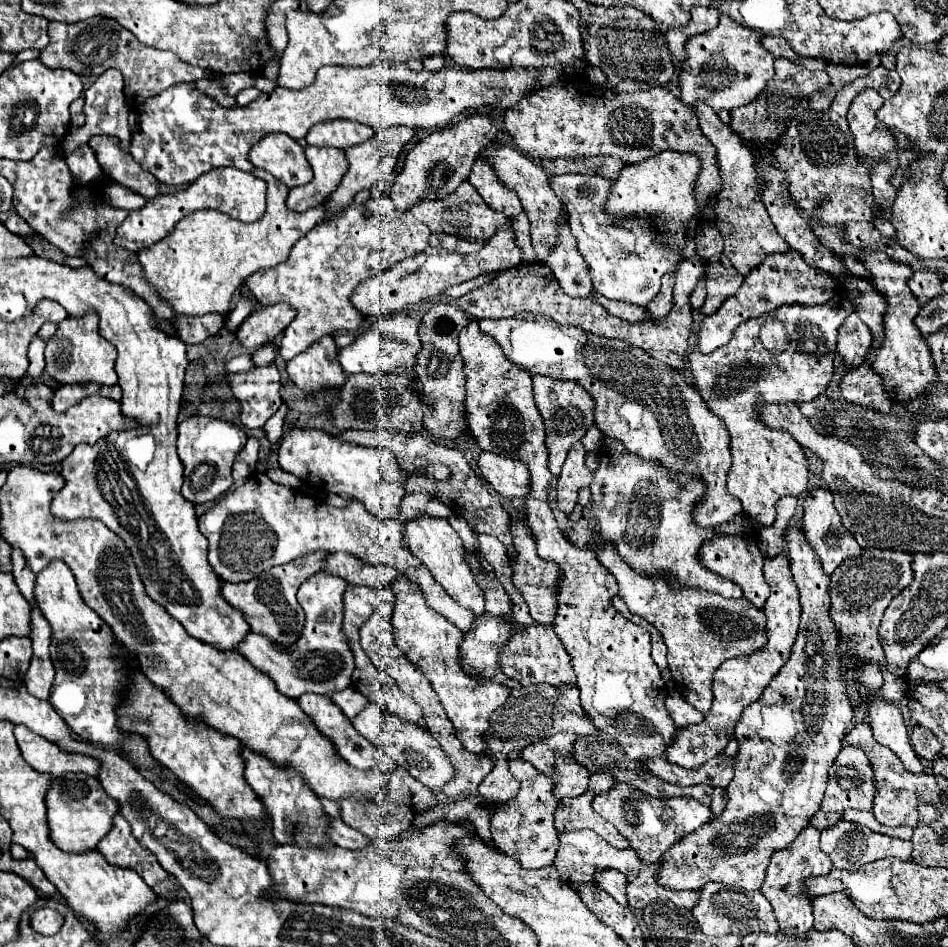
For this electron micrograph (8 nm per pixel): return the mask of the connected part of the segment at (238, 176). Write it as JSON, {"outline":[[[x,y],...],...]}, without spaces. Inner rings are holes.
{"outline":[[[233,168],[213,170],[197,178],[197,182],[193,182],[189,188],[179,190],[175,194],[167,194],[167,196],[161,194],[153,200],[147,200],[145,208],[129,212],[125,222],[117,228],[115,242],[117,246],[123,246],[125,250],[141,252],[149,248],[151,244],[163,240],[175,228],[179,220],[183,220],[187,214],[197,212],[197,210],[217,210],[241,222],[257,222],[265,214],[265,194],[267,194],[265,182],[255,178],[249,172],[241,172]]]}

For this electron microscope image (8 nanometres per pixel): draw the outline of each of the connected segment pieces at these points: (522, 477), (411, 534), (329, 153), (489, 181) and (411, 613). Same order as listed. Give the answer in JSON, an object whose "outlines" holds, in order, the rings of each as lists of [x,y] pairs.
{"outlines":[[[[483,452],[477,464],[481,474],[493,486],[493,490],[503,494],[505,498],[525,498],[529,494],[531,476],[529,476],[529,468],[521,460]]],[[[419,518],[417,522],[409,522],[405,526],[405,546],[429,568],[433,578],[447,590],[447,594],[459,602],[461,606],[473,610],[473,614],[481,616],[485,612],[485,598],[481,594],[481,588],[475,584],[473,572],[463,556],[461,550],[461,538],[453,534],[453,528],[445,520],[431,520],[431,518]]],[[[307,146],[305,156],[313,168],[313,180],[305,186],[293,188],[287,198],[287,206],[291,210],[299,210],[299,212],[305,212],[317,204],[325,202],[333,194],[335,186],[339,186],[339,182],[345,174],[345,168],[347,168],[345,154],[339,148]]],[[[477,158],[467,180],[491,210],[501,212],[507,218],[515,218],[523,212],[519,196],[499,180],[499,176],[487,160]]],[[[401,576],[391,588],[395,594],[395,608],[391,618],[395,646],[431,680],[449,720],[455,722],[453,726],[457,728],[457,738],[463,742],[463,746],[473,754],[485,754],[487,746],[483,740],[483,732],[489,714],[505,704],[509,690],[495,682],[473,682],[469,676],[465,676],[461,664],[457,662],[457,646],[463,638],[461,630],[457,630],[449,620],[427,606],[421,588],[415,582]]]]}

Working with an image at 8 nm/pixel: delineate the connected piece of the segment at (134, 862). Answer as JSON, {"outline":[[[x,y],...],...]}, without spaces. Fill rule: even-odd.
{"outline":[[[119,816],[113,824],[113,830],[97,844],[97,850],[119,868],[135,870],[147,886],[155,886],[159,880],[167,878],[169,874],[161,868],[155,854],[149,852],[133,834],[129,822]]]}

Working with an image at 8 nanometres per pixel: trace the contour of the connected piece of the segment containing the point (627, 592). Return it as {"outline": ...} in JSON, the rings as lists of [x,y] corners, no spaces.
{"outline":[[[567,518],[567,524],[563,530],[567,532],[567,540],[581,550],[585,550],[589,544],[599,546],[597,560],[609,570],[609,574],[615,576],[619,584],[619,596],[627,604],[629,612],[651,622],[663,636],[663,642],[667,644],[667,650],[669,650],[667,662],[673,674],[673,682],[685,694],[685,700],[691,706],[707,714],[713,702],[711,680],[719,664],[735,656],[753,654],[767,644],[763,610],[759,610],[745,598],[727,600],[719,594],[697,590],[697,588],[675,588],[669,582],[667,572],[657,574],[657,578],[639,574],[619,556],[615,546],[603,540],[593,528],[595,526],[587,522],[585,518],[581,518],[579,522],[571,522]]]}

